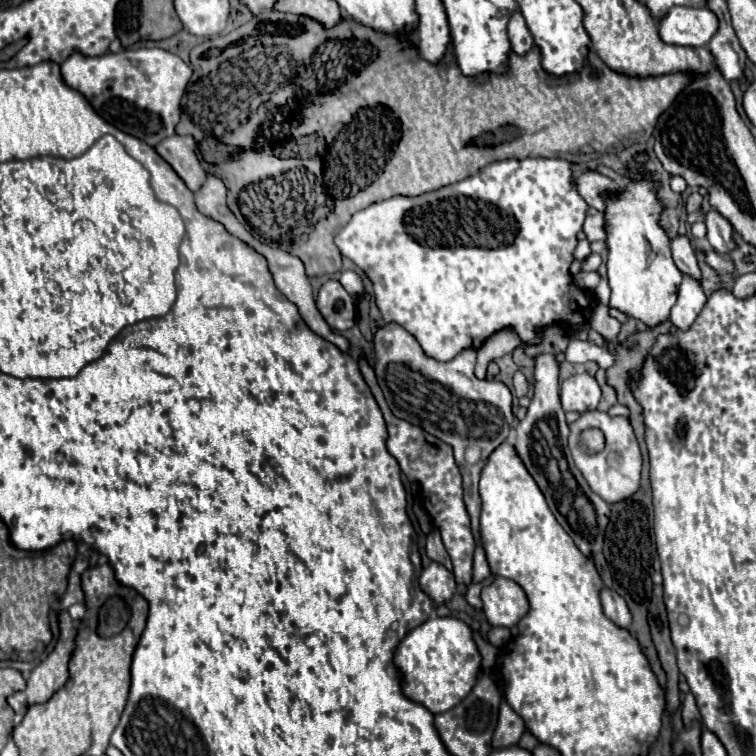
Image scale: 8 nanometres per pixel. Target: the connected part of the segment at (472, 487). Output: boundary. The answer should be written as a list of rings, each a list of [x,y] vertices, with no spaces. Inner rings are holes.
[[[388,324],[376,332],[374,356],[376,356],[376,378],[392,414],[400,420],[408,420],[410,424],[424,428],[428,434],[440,438],[442,442],[454,448],[456,464],[460,466],[464,478],[464,504],[472,518],[472,530],[478,544],[472,574],[472,584],[478,584],[484,578],[488,578],[488,562],[478,534],[478,520],[482,510],[478,482],[482,468],[488,462],[488,456],[510,436],[510,424],[514,420],[512,394],[508,386],[502,384],[500,380],[480,380],[474,376],[476,350],[464,350],[450,362],[436,362],[422,352],[420,344],[412,334],[408,334],[404,328],[396,324]],[[492,408],[510,408],[510,410],[504,410],[506,414],[498,414],[498,410]],[[472,444],[482,448],[482,462],[478,462],[476,466],[468,466],[464,462],[464,450]]]

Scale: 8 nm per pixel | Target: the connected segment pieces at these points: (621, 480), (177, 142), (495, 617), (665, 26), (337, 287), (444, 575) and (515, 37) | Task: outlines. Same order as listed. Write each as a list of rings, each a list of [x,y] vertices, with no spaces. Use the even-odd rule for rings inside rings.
[[[590,410],[590,412],[584,412],[570,426],[570,430],[572,430],[570,432],[570,450],[572,450],[574,462],[580,468],[582,476],[586,478],[592,492],[596,492],[600,498],[608,500],[608,504],[630,500],[640,488],[640,470],[642,470],[642,456],[640,456],[638,440],[632,430],[630,418],[628,416],[610,416],[608,412]],[[588,428],[598,428],[604,432],[604,450],[590,454],[580,446],[580,442],[578,442],[580,432],[584,432]]]
[[[170,136],[162,140],[156,146],[156,152],[176,170],[176,174],[186,182],[190,190],[198,190],[200,184],[204,182],[204,168],[198,162],[196,156],[196,142],[192,136]]]
[[[496,576],[492,584],[484,586],[480,598],[484,602],[484,614],[492,626],[512,628],[528,610],[524,590],[514,580],[502,576]]]
[[[676,6],[658,22],[660,38],[676,46],[706,46],[718,30],[718,18],[708,8]]]
[[[328,280],[322,284],[316,306],[332,330],[344,332],[356,324],[354,298],[344,290],[338,280]]]
[[[432,562],[428,568],[422,570],[420,586],[436,604],[448,602],[452,598],[452,594],[456,592],[456,582],[454,582],[452,572],[446,570],[438,562]]]
[[[514,12],[514,16],[508,22],[508,38],[512,42],[512,50],[516,54],[520,54],[520,56],[524,56],[526,52],[530,52],[532,46],[534,46],[532,34],[528,32],[524,16],[520,12]]]

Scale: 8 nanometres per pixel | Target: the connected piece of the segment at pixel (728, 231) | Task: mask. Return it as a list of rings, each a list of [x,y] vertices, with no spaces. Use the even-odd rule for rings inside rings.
[[[710,210],[706,214],[706,228],[708,228],[708,242],[712,244],[712,248],[718,252],[718,254],[728,254],[732,248],[734,248],[734,242],[732,242],[732,224],[720,216],[720,212],[716,210]]]

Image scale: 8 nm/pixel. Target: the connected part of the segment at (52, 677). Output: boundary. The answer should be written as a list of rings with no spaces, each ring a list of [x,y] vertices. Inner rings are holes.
[[[62,610],[58,614],[58,626],[60,626],[60,636],[58,636],[54,650],[48,654],[48,658],[44,662],[40,662],[32,670],[32,674],[26,682],[26,690],[14,692],[8,698],[8,704],[14,708],[16,714],[24,714],[28,710],[28,706],[32,706],[32,704],[46,702],[68,680],[68,660],[74,650],[76,630],[74,630],[72,618],[68,616],[66,610]]]

